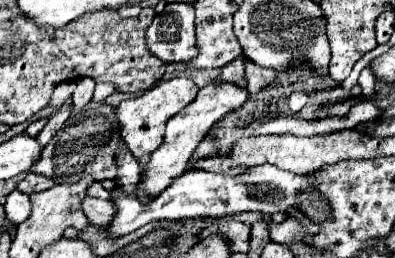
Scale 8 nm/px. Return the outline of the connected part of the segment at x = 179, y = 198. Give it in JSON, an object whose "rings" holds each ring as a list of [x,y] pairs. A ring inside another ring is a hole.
{"rings":[[[270,164],[254,168],[230,168],[218,174],[208,170],[186,170],[182,176],[174,178],[172,184],[150,204],[140,204],[134,196],[120,196],[118,214],[112,220],[110,234],[124,236],[156,220],[184,220],[184,218],[224,220],[226,216],[240,212],[262,212],[262,214],[288,212],[290,208],[296,208],[296,194],[308,188],[314,188],[314,178],[310,174],[284,172]]]}

